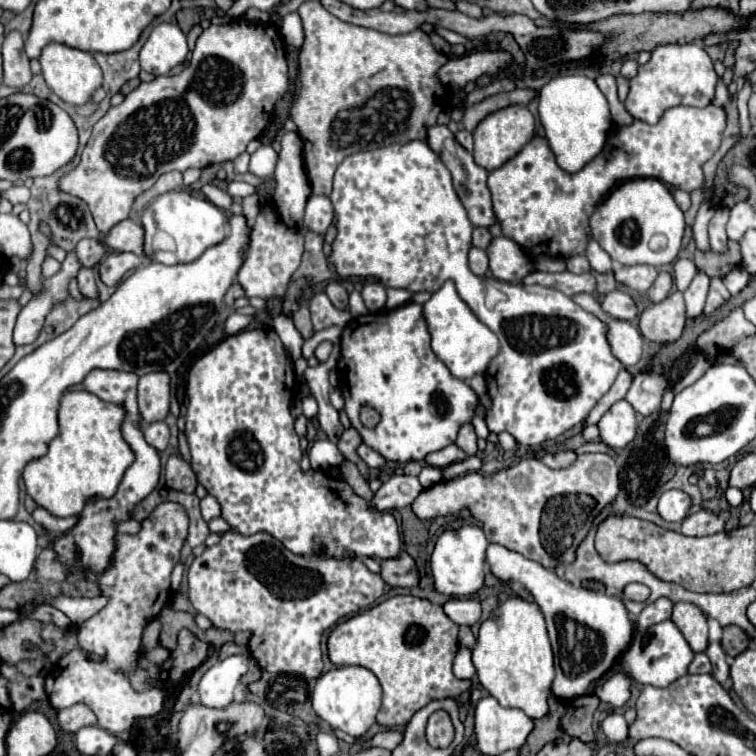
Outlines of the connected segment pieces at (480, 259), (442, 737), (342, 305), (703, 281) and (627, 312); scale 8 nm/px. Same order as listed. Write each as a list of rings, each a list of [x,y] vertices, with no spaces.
[[[471,247],[471,251],[469,251],[469,269],[475,275],[479,275],[479,277],[487,275],[487,271],[489,271],[489,259],[487,259],[487,253],[483,249]]]
[[[445,711],[433,713],[429,719],[429,745],[435,749],[443,749],[451,745],[453,737],[455,737],[455,729],[449,713]]]
[[[329,283],[327,287],[325,287],[325,293],[329,295],[329,299],[331,299],[331,303],[337,307],[337,309],[347,309],[349,307],[349,295],[347,295],[347,289],[341,285],[341,283]]]
[[[697,273],[695,279],[691,281],[689,289],[683,293],[685,295],[685,315],[687,319],[695,319],[701,315],[705,299],[707,299],[707,289],[709,289],[709,277],[703,273]]]
[[[619,289],[607,293],[603,297],[603,301],[601,301],[601,307],[603,307],[603,311],[607,315],[611,315],[615,319],[623,319],[623,321],[633,321],[637,317],[637,313],[639,313],[635,301],[627,293],[623,293]]]

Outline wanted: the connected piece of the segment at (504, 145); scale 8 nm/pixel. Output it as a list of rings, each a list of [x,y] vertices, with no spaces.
[[[511,105],[507,109],[491,113],[491,117],[485,117],[473,131],[473,137],[475,137],[475,151],[473,151],[475,163],[487,171],[495,171],[509,159],[513,159],[535,137],[535,119],[527,107]]]

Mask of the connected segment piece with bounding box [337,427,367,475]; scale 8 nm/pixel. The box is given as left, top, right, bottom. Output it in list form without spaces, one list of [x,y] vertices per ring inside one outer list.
[[[351,427],[351,429],[345,429],[345,431],[343,431],[343,437],[339,439],[337,447],[339,447],[339,451],[345,455],[345,459],[353,461],[353,463],[359,467],[359,471],[361,471],[363,475],[367,475],[367,465],[365,465],[365,463],[357,457],[357,453],[355,453],[355,449],[357,449],[359,443],[361,443],[361,437],[359,437],[359,433]]]

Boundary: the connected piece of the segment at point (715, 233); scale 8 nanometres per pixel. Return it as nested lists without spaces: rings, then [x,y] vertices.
[[[717,209],[715,217],[709,223],[709,241],[711,241],[711,249],[715,253],[725,253],[727,251],[727,233],[725,233],[725,223],[729,219],[729,209]]]

